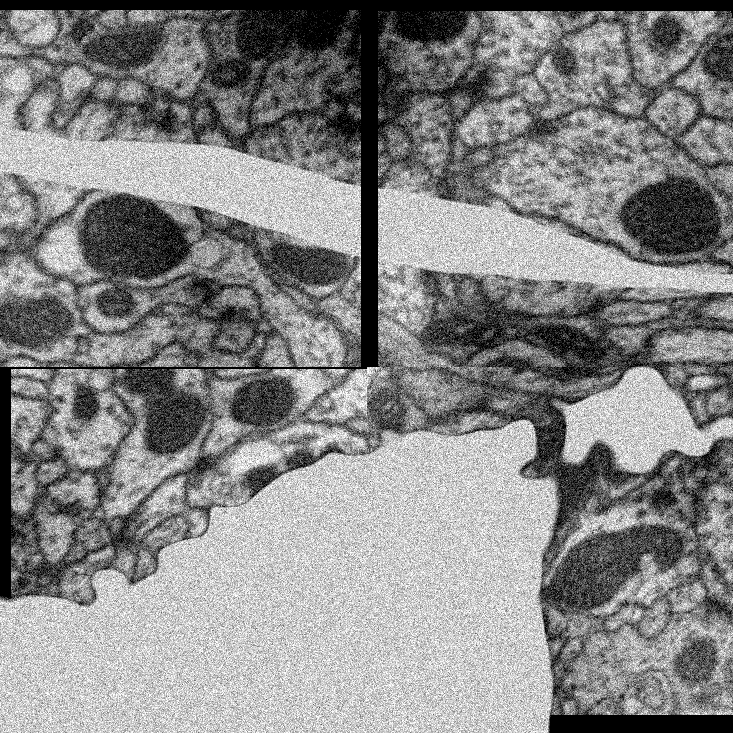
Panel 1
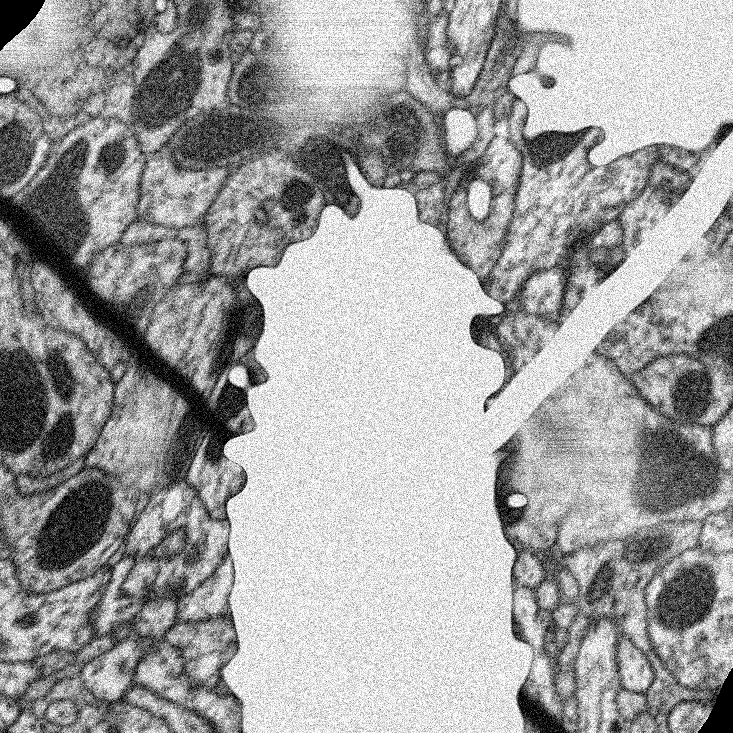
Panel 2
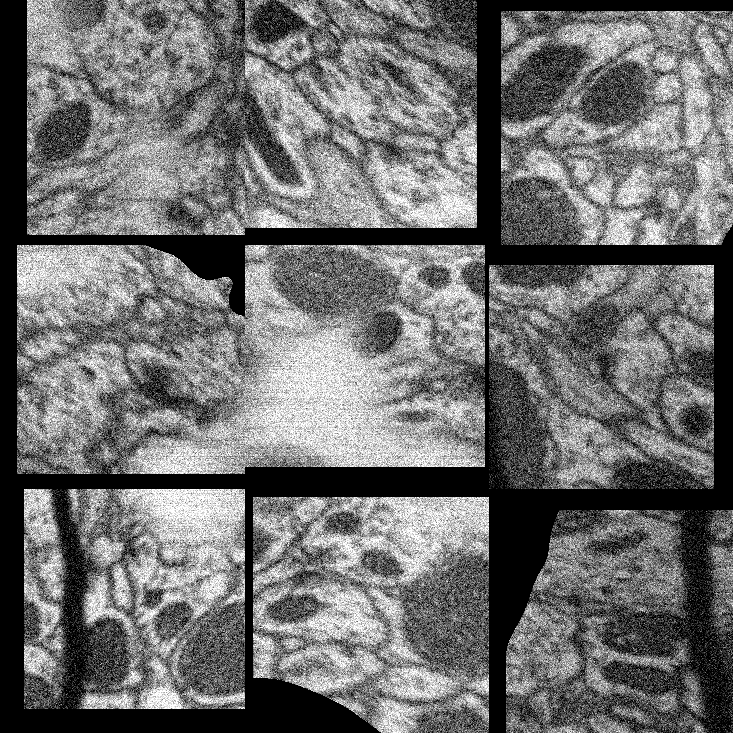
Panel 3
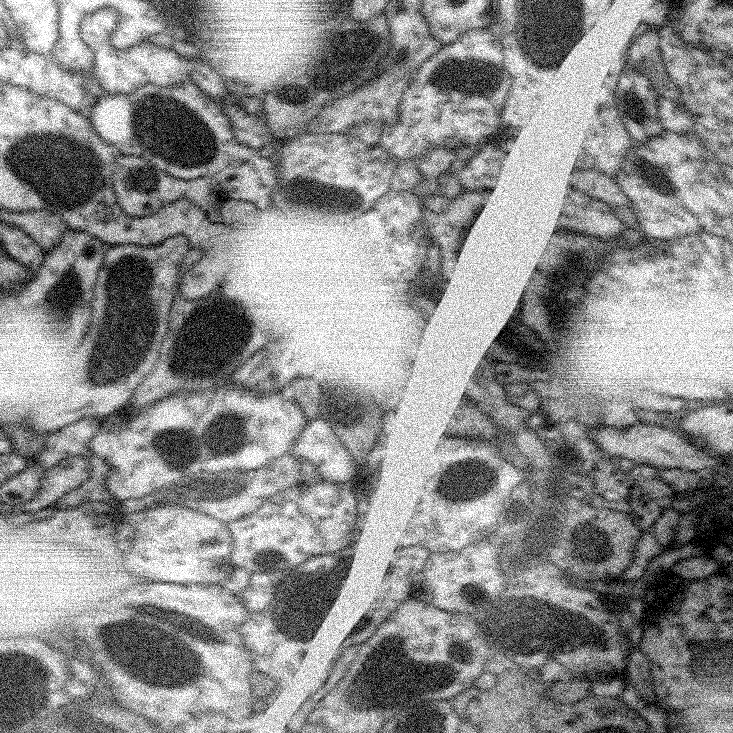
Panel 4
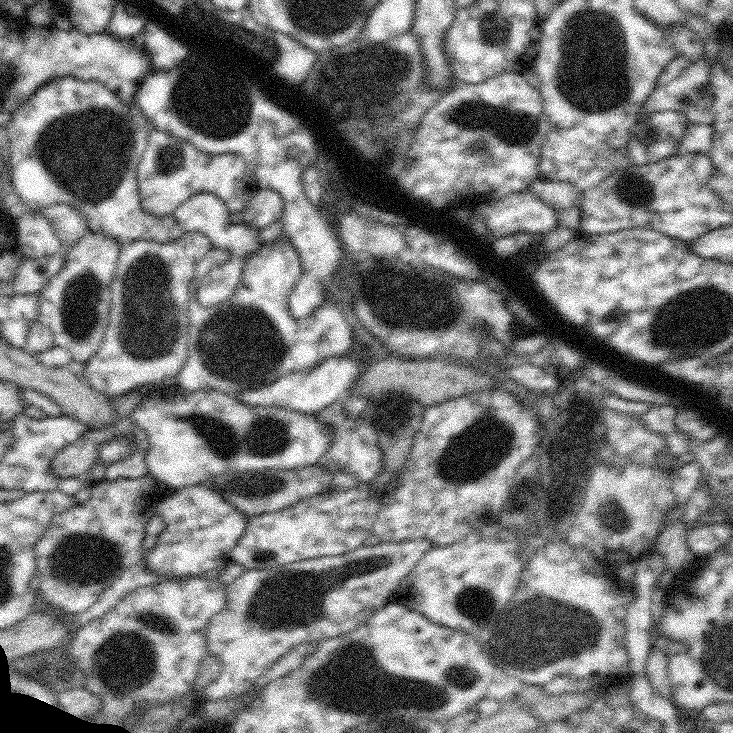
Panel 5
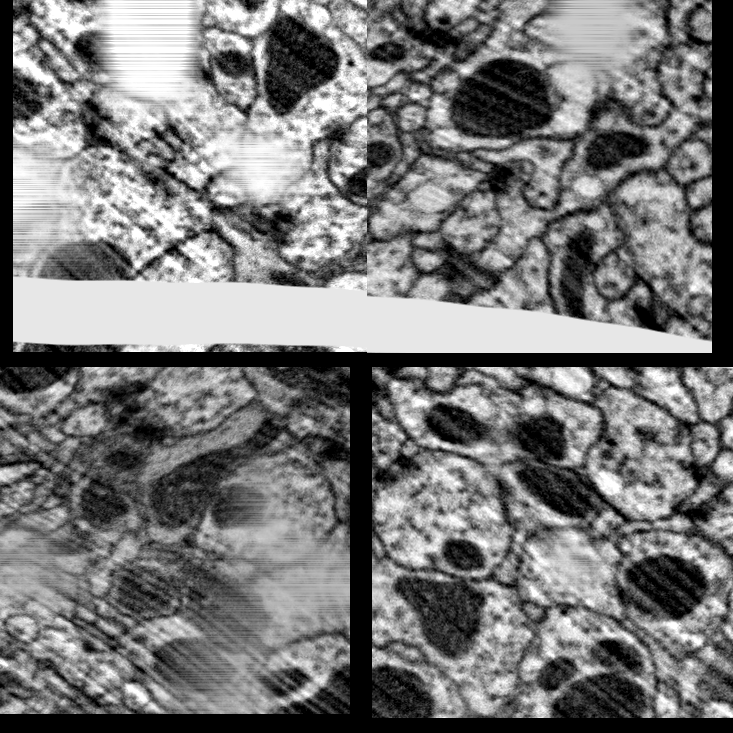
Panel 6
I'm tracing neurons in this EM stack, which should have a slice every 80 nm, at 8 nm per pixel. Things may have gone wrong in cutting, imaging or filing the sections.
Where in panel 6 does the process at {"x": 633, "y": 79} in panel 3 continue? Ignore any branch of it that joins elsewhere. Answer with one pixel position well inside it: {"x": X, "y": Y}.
{"x": 655, "y": 220}

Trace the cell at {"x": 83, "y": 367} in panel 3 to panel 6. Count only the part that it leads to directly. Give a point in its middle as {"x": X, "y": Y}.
{"x": 476, "y": 637}

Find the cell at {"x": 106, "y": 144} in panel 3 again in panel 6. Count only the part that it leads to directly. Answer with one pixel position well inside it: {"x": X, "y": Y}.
{"x": 121, "y": 120}

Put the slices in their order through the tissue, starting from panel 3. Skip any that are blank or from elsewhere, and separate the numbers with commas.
3, 5, 4, 1, 2, 6

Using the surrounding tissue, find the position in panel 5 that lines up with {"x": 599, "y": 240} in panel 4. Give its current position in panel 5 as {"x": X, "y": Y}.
{"x": 534, "y": 245}

